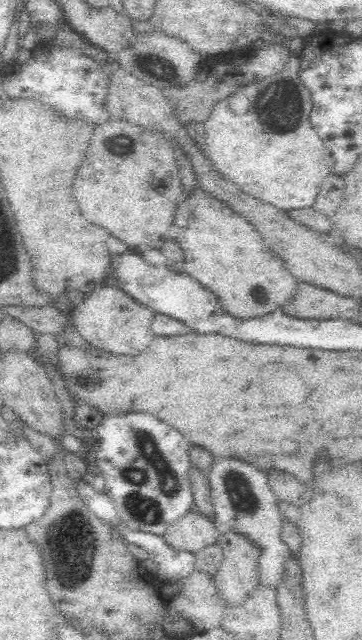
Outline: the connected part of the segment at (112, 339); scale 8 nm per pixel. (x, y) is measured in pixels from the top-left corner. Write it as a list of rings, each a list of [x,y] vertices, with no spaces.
[[[112,284],[102,285],[92,290],[88,298],[72,308],[70,313],[78,333],[91,344],[92,348],[104,349],[110,354],[138,354],[142,352],[142,348],[146,348],[146,344],[150,344],[154,336],[150,332],[150,319],[154,312]]]

